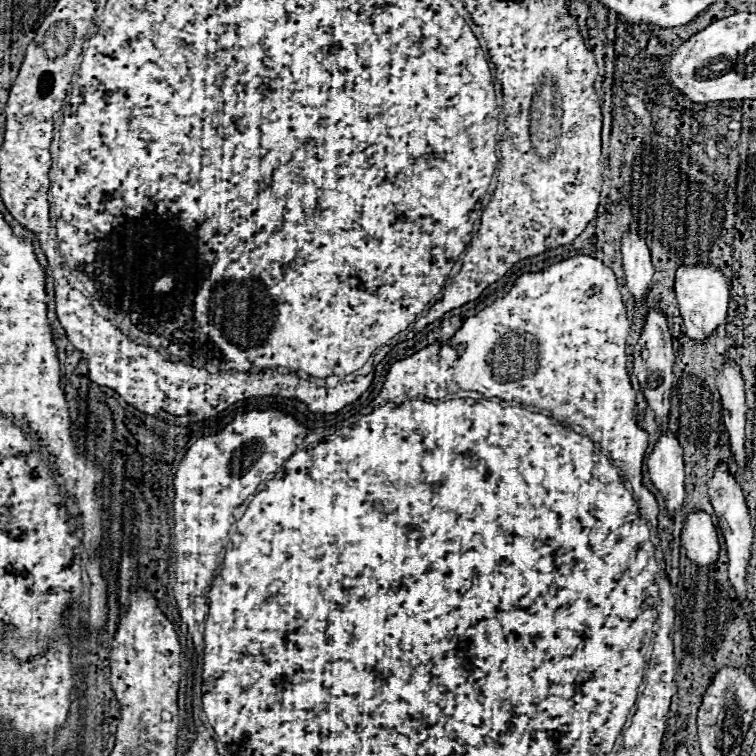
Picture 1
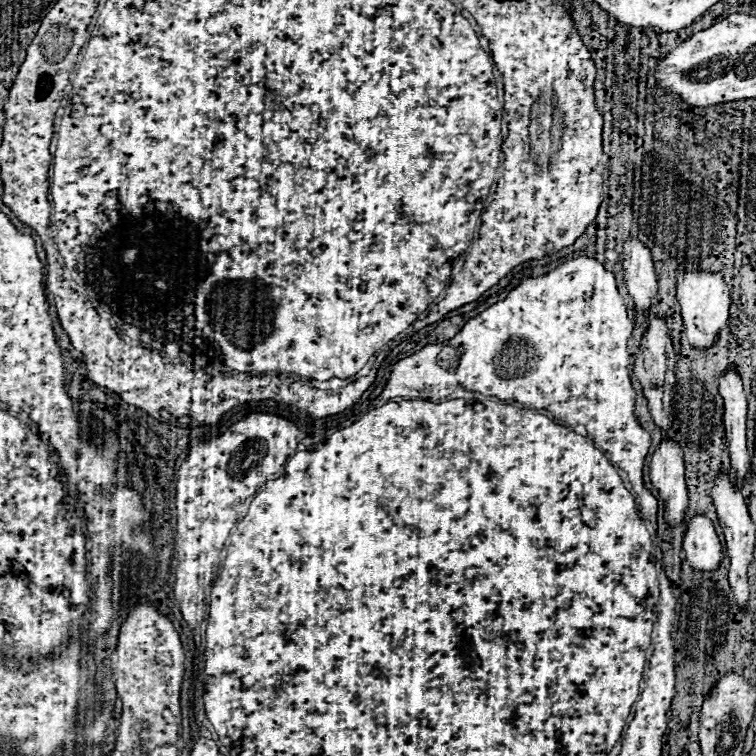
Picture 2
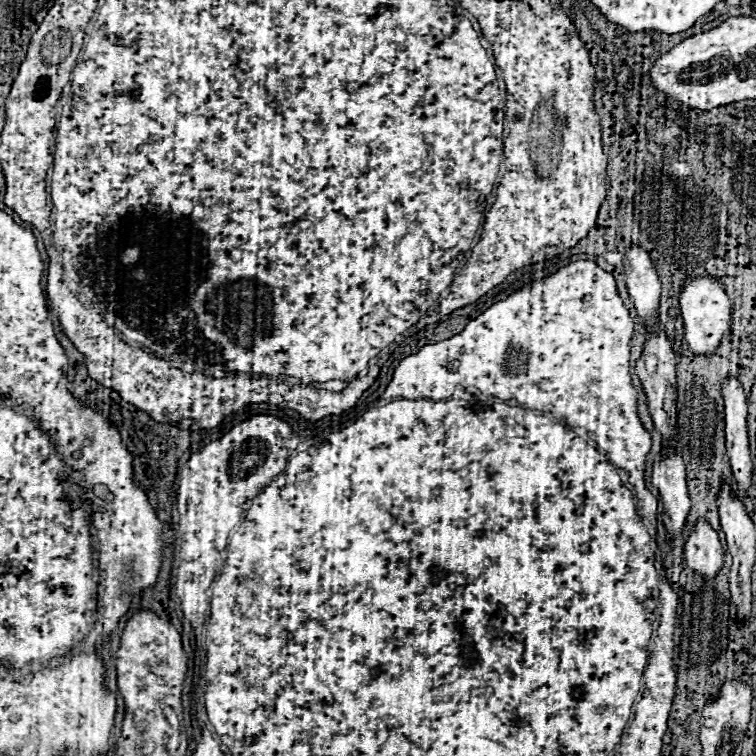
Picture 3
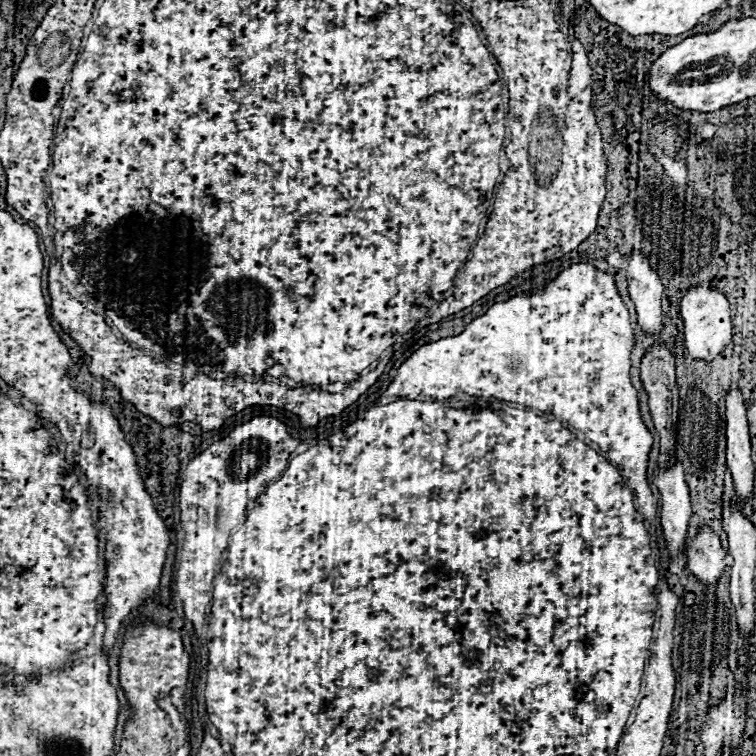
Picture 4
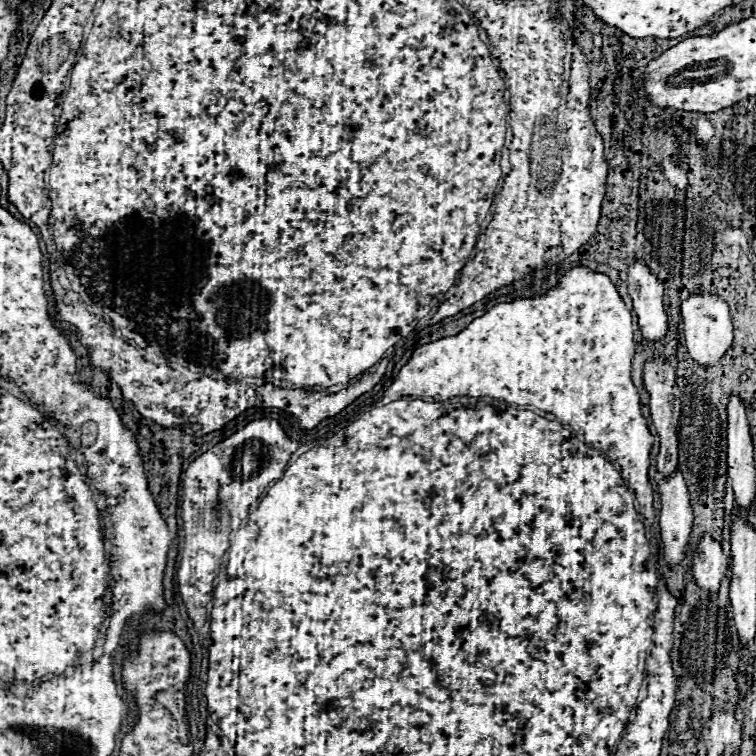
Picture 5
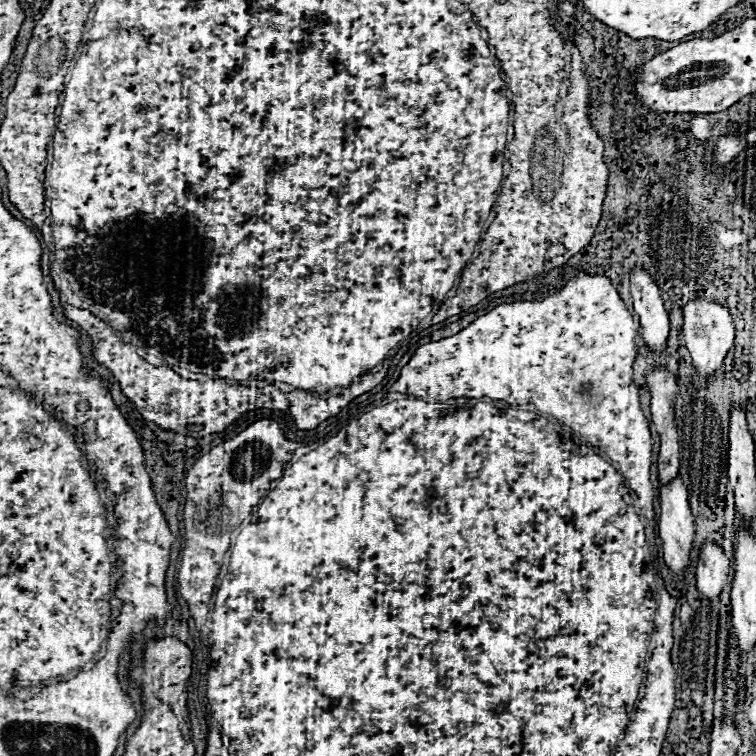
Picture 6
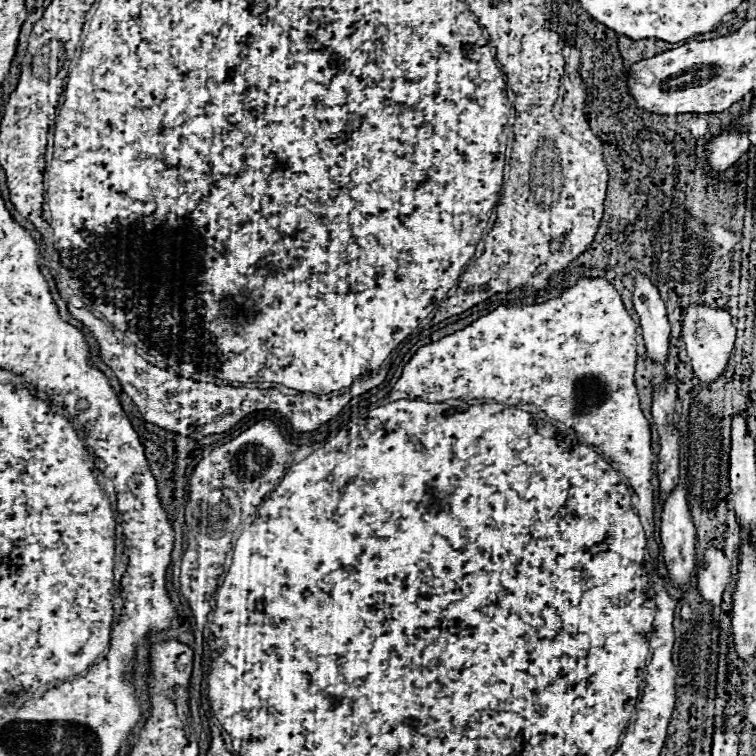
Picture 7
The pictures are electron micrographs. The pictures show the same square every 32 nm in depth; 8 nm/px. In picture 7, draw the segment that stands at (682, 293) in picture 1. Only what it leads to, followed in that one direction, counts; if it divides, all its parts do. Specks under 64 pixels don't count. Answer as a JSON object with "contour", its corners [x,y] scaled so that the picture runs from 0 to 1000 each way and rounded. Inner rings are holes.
{"contour":[[[913,405],[902,429],[902,450],[907,455],[907,466],[918,495],[934,511],[947,505],[963,484],[963,476],[971,463],[974,434],[968,431],[968,418],[960,410],[944,410],[934,405]]]}

